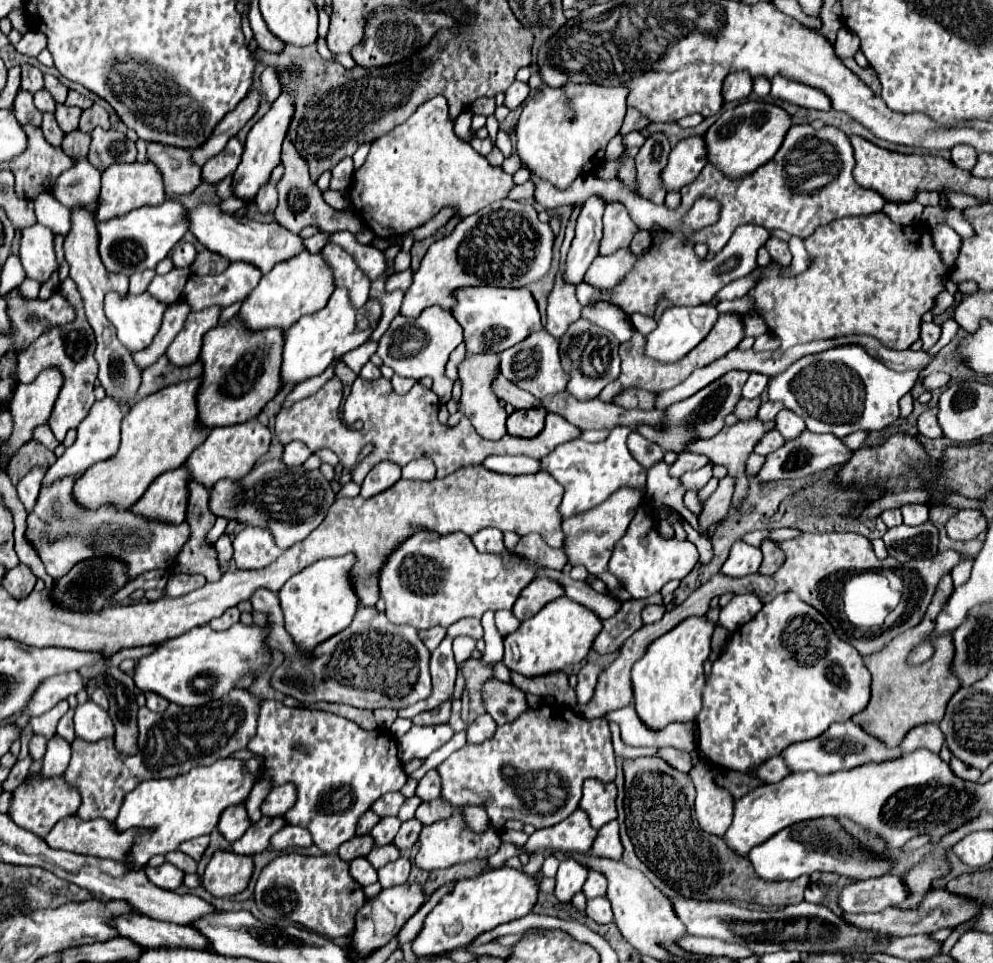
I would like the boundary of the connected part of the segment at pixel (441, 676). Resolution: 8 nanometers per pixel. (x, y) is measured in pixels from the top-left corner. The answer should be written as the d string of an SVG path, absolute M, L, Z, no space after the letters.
M446 636L438 648L431 652L430 673L433 690L430 697L399 710L398 717L413 718L420 712L438 707L452 696L456 681L456 660L454 660L452 642L453 639Z

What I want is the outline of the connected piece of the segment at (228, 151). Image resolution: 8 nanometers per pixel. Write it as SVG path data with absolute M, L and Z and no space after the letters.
M236 136L236 138L230 138L230 142L226 144L226 148L224 148L220 154L212 156L212 158L202 166L202 178L204 178L206 182L216 184L216 182L220 182L222 178L230 176L230 174L236 170L240 158L242 158L242 150L244 150L244 146L242 146L240 138L238 138L238 136Z

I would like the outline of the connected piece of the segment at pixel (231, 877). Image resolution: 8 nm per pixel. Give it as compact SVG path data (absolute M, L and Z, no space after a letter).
M216 850L202 876L202 886L214 896L230 898L234 894L240 894L248 886L252 872L252 856Z

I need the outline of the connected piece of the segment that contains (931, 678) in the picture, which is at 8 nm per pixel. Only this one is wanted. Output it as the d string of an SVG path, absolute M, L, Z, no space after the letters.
M944 574L922 622L918 626L906 630L902 636L896 636L884 650L864 656L864 664L872 674L872 698L870 698L870 704L862 712L858 712L852 720L858 726L866 728L866 732L870 732L870 736L878 738L884 746L898 746L900 740L906 736L906 732L912 730L914 726L920 726L926 722L940 722L944 718L948 700L960 688L958 678L950 672L950 664L954 658L954 644L952 644L950 634L944 634L934 640L936 652L934 652L934 658L930 658L930 662L924 662L920 666L908 666L904 662L908 652L914 648L914 644L918 644L920 640L924 640L926 636L932 634L934 618L946 604L952 590L954 590L952 576Z

